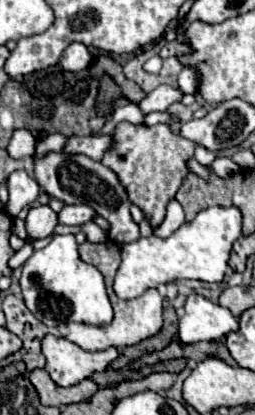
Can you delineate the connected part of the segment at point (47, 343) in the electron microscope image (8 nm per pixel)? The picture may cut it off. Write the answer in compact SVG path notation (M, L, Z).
M47 335L43 339L41 351L47 359L45 369L49 377L61 387L71 387L91 377L97 371L105 371L107 365L115 361L119 355L115 347L89 353L89 351L83 351L75 343L61 339L61 337L53 337L53 335Z

